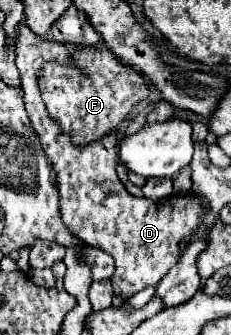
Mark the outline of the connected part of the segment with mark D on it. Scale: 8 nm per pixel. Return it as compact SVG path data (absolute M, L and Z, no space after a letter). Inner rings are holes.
M22 23L18 27L16 41L16 67L22 79L20 87L24 91L28 119L32 123L32 129L38 133L40 143L56 171L56 183L60 193L60 217L64 225L86 245L102 249L114 257L116 273L112 275L112 285L118 295L130 297L148 285L156 287L158 281L170 271L170 267L176 265L180 257L178 241L190 239L190 233L198 227L198 221L202 221L206 213L206 205L194 195L172 195L164 199L162 205L146 197L132 197L116 175L118 163L112 161L118 159L118 129L110 131L94 143L88 143L82 149L72 145L70 135L64 133L62 127L48 115L46 105L40 99L40 89L36 83L38 73L42 65L50 61L70 65L72 53L62 43L34 35L26 27L26 23Z

